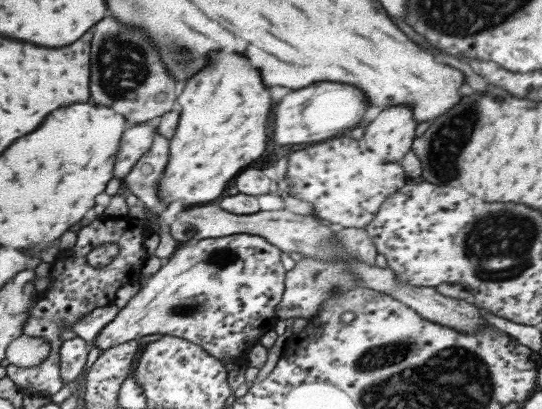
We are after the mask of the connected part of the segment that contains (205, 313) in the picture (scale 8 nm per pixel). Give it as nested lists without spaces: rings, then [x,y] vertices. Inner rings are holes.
[[[248,233],[232,234],[229,237],[219,239],[203,239],[198,240],[193,246],[183,245],[179,248],[175,248],[175,251],[168,257],[168,262],[164,266],[160,266],[160,269],[147,278],[144,284],[138,285],[134,290],[134,296],[132,296],[124,305],[124,307],[118,309],[116,316],[102,328],[101,332],[98,332],[97,338],[93,341],[96,347],[103,353],[106,349],[110,349],[124,342],[139,340],[140,337],[148,335],[166,335],[176,336],[177,338],[186,340],[196,346],[202,348],[204,352],[214,356],[216,360],[221,363],[230,362],[230,364],[236,364],[236,366],[243,366],[246,361],[248,350],[254,346],[259,346],[260,337],[266,332],[266,330],[272,330],[274,324],[276,324],[277,318],[275,316],[275,306],[281,300],[281,294],[284,290],[284,276],[285,271],[280,263],[281,250],[268,243],[265,239],[256,236],[250,236]]]

